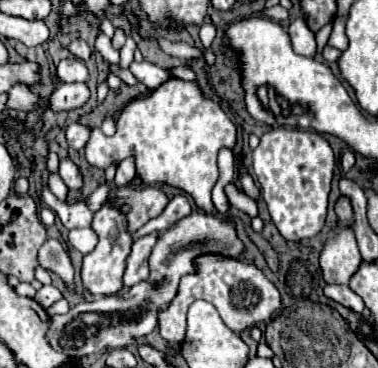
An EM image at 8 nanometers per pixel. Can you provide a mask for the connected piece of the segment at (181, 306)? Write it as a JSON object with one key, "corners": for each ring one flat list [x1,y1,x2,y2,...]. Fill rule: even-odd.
{"corners":[[209,252,209,254,197,256,193,260,193,266,195,266,195,272,185,274,181,278,179,290,177,290,173,302,169,302,167,308,159,310,159,330,167,342,181,344,185,340,187,308,199,298,211,302,217,308,225,326,229,326,237,334,241,334,243,330,253,328,261,322,267,324,277,314,279,304,281,304,279,290,253,262,249,262,245,258,229,258,223,254]]}

